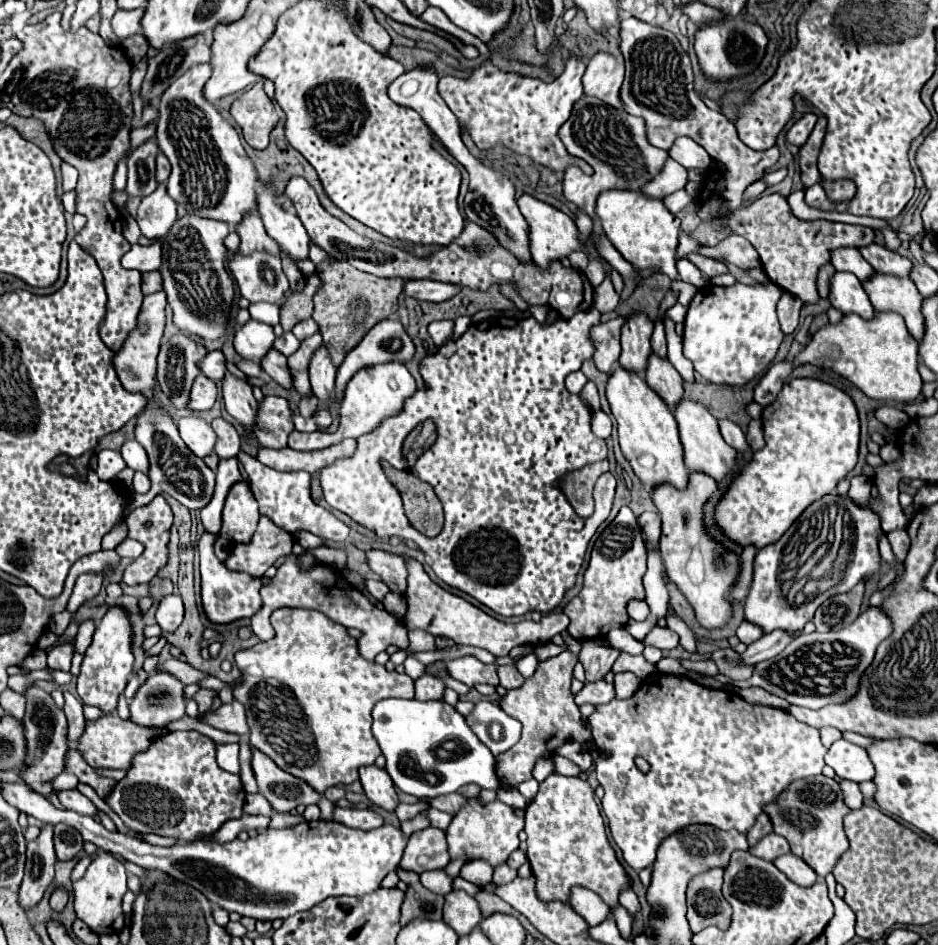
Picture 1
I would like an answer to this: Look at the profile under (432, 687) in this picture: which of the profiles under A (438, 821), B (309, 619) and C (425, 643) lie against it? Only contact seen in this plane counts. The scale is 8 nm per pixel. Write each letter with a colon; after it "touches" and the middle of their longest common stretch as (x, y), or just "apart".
A: apart
B: touches (414, 689)
C: apart

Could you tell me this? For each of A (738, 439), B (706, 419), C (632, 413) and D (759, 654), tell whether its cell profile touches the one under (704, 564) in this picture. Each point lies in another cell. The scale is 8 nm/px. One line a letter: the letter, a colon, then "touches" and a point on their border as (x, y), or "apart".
A: apart
B: touches (705, 473)
C: touches (673, 484)
D: apart

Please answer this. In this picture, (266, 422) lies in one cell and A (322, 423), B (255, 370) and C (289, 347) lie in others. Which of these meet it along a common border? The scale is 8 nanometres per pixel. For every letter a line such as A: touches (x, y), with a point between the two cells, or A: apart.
A: touches (291, 415)
B: apart
C: apart

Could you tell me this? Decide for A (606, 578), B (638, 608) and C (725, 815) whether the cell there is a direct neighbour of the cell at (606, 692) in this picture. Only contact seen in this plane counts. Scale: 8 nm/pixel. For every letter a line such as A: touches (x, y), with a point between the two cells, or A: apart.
A: apart
B: apart
C: touches (606, 703)

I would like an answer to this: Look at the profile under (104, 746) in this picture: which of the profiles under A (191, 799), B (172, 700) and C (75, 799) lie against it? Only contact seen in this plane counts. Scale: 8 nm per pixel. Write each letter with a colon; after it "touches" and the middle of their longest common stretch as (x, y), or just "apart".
A: touches (146, 749)
B: touches (144, 725)
C: apart

